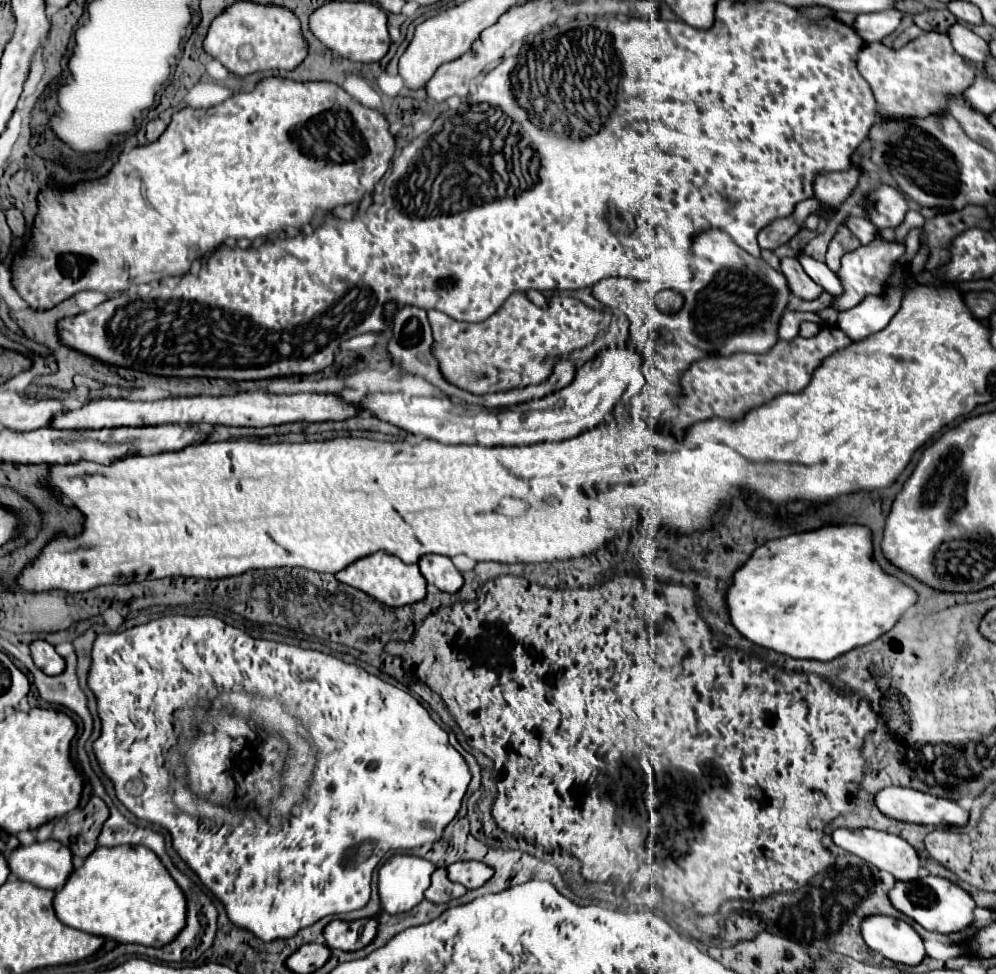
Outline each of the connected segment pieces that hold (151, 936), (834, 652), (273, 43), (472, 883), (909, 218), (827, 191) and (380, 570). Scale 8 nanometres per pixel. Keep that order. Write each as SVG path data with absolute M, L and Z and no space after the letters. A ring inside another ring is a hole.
M142 845L98 847L82 867L74 869L68 883L56 893L54 909L58 919L74 929L110 937L120 943L140 943L148 947L168 945L186 925L186 895L170 877L158 855Z
M826 525L822 529L816 529L816 531L808 531L808 533L796 533L796 535L788 535L788 537L780 537L780 539L772 539L772 541L766 541L762 547L758 547L750 559L734 573L732 577L732 585L730 589L726 591L726 605L728 605L728 617L730 617L730 625L734 625L734 629L746 637L748 641L760 645L760 647L766 647L766 649L772 649L776 653L782 653L782 655L788 655L792 659L818 659L818 661L832 661L856 647L864 647L872 641L876 641L880 635L888 633L890 627L896 625L896 621L900 619L900 615L910 609L914 603L916 603L918 595L902 585L900 581L896 581L894 577L886 575L880 565L872 559L872 535L870 535L870 529L864 527L864 525Z
M238 1L212 21L208 35L204 39L204 51L212 55L214 59L218 59L230 73L238 77L246 77L256 71L296 69L306 57L306 41L300 33L298 17L290 13L288 9L272 7L272 5L258 5L252 1ZM244 43L254 47L252 61L242 61L238 57L238 47Z
M458 861L448 865L446 871L450 881L464 885L468 891L478 889L494 875L492 867L486 867L484 863L478 863L478 861Z
M910 209L908 215L906 215L906 219L904 219L904 223L896 229L896 237L894 237L894 241L904 243L904 241L906 241L906 235L908 235L912 229L920 229L922 225L924 225L924 217L922 217L916 209Z
M850 167L848 171L840 171L840 173L822 173L820 177L816 177L814 195L824 205L838 207L852 195L852 191L858 185L858 177L860 177L860 171L856 167Z
M376 551L372 555L366 555L354 563L350 563L346 569L336 573L336 579L364 591L366 595L374 597L376 601L388 605L388 607L402 607L410 605L416 601L422 601L426 597L426 579L420 575L418 565L406 565L398 557L386 553L386 551Z

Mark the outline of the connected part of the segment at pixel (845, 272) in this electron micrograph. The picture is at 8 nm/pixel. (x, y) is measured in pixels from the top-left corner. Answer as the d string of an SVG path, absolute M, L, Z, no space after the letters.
M876 237L870 245L864 245L852 253L846 253L842 257L842 267L838 269L838 277L842 277L842 297L834 297L830 307L836 309L836 311L846 311L854 305L858 305L864 297L868 295L880 295L884 285L886 285L886 279L890 277L890 271L892 271L892 265L896 263L896 259L904 253L904 245L898 245L898 243L886 243L882 241L880 237Z

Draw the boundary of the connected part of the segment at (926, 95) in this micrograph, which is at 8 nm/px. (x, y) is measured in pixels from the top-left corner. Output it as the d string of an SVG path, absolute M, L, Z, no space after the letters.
M930 31L916 37L900 51L888 49L882 43L868 43L860 51L858 71L868 81L876 97L876 117L900 119L948 113L950 99L964 95L964 91L974 83L978 63L958 55L948 35Z

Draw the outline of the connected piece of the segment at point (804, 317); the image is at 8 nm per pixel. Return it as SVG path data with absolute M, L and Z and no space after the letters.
M785 311L781 317L777 332L779 340L790 341L794 339L797 336L800 324L803 321L820 323L822 327L826 325L826 321L816 313Z

